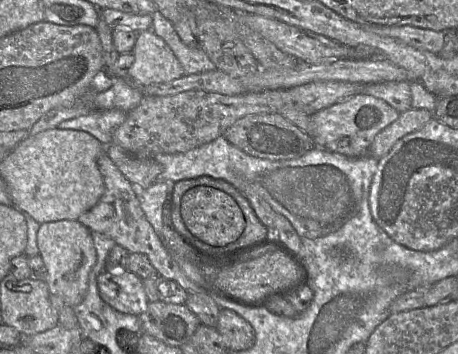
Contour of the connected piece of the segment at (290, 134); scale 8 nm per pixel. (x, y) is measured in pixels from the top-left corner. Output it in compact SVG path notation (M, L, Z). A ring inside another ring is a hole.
M280 113L244 116L229 127L224 135L231 144L246 154L273 161L298 159L316 147L310 135L288 121Z

